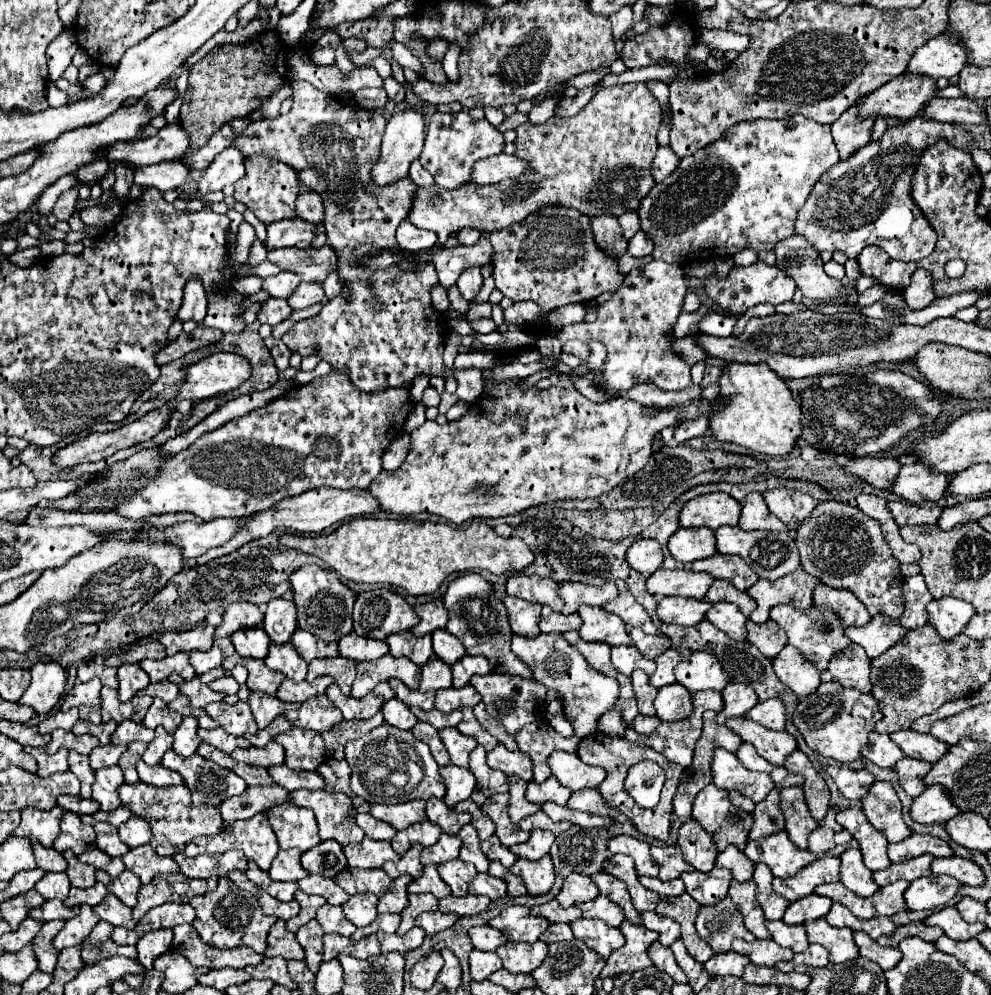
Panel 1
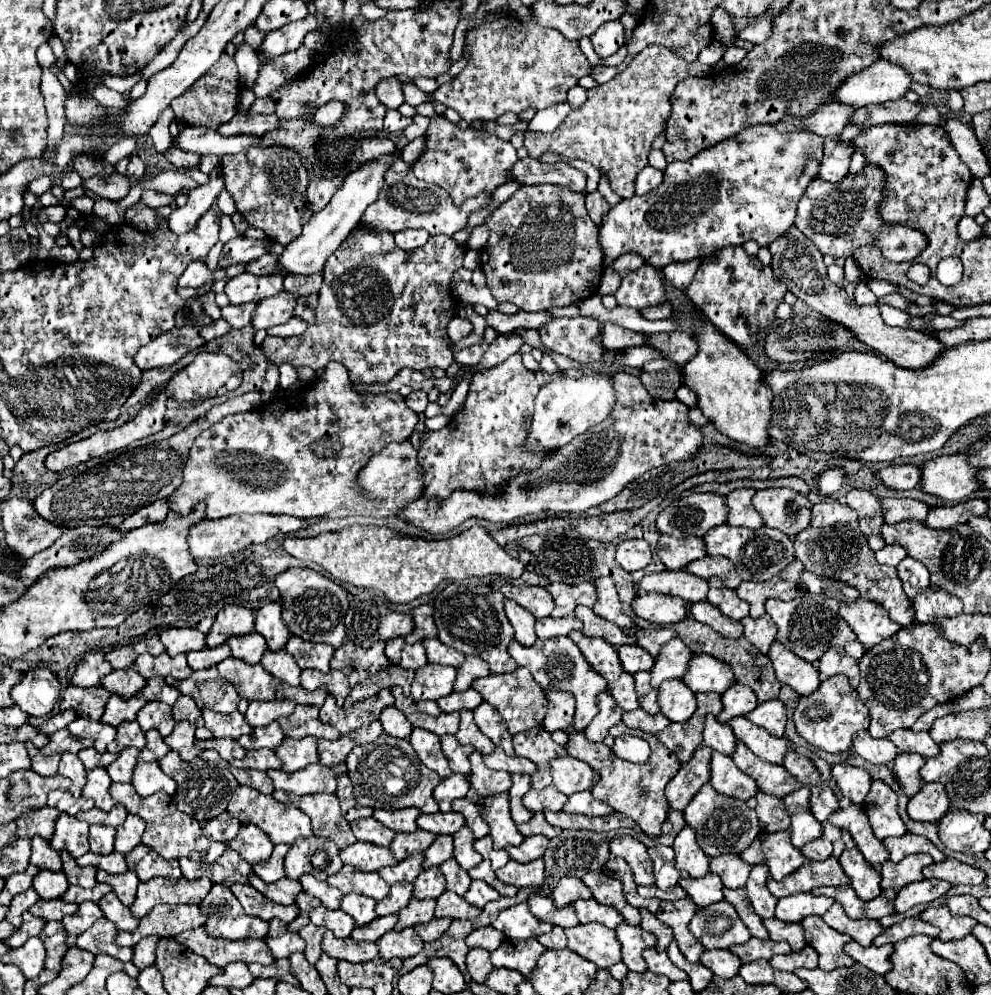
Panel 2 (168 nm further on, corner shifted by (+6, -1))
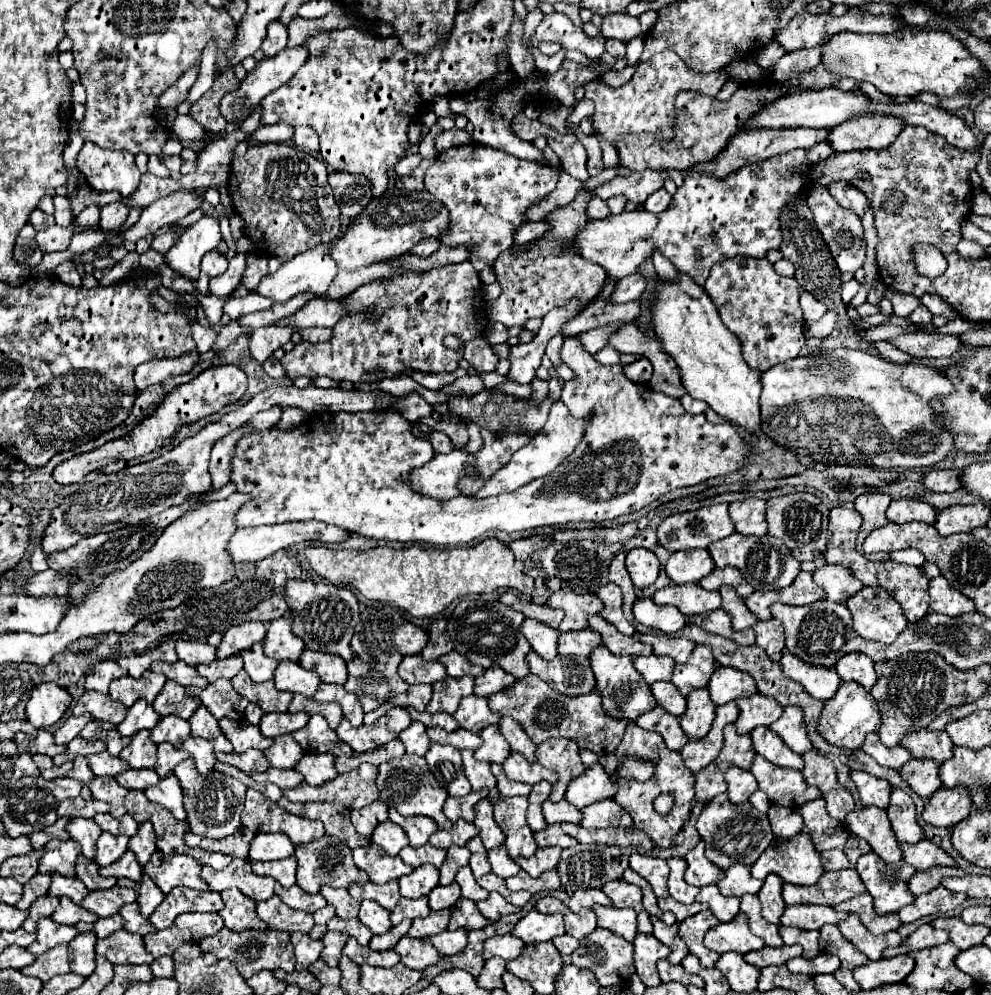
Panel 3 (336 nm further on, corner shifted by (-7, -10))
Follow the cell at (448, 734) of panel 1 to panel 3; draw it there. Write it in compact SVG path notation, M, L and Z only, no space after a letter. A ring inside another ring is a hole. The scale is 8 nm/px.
M462 750L462 760L464 760L464 772L466 772L466 778L470 780L472 790L494 788L494 786L496 786L496 778L492 776L490 764L488 764L488 762L476 760L472 750Z

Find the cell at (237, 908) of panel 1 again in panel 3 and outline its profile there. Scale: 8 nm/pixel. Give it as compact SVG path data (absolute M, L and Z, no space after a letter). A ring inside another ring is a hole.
M228 888L222 894L224 908L218 912L224 920L224 926L232 932L244 932L244 930L266 930L264 922L256 918L256 902L246 898L240 890Z

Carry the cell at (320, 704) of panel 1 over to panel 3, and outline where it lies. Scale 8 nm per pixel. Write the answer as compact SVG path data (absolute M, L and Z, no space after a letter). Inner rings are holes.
M312 714L308 724L302 730L296 730L294 740L300 744L304 752L320 754L330 752L334 756L352 756L354 750L336 738L336 732L328 726L328 722L320 714Z

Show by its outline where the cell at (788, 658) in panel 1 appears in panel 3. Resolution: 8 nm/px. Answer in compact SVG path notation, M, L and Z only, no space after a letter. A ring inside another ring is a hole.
M786 648L782 650L780 666L790 680L800 682L810 696L824 700L824 702L836 694L836 690L840 688L840 682L842 682L834 668L808 666L806 662L802 662L794 654L790 654Z

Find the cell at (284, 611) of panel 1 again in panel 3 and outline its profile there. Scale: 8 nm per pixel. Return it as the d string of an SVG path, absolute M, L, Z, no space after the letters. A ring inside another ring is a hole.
M282 616L270 622L266 632L264 652L276 660L292 660L296 662L304 652L304 642L292 632L292 618Z

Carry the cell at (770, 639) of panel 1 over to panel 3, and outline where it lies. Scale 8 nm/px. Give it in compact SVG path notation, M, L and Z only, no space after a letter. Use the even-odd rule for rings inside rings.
M770 618L766 622L758 622L754 632L756 644L768 654L768 658L772 658L772 662L780 662L780 654L784 650L784 626L776 618Z

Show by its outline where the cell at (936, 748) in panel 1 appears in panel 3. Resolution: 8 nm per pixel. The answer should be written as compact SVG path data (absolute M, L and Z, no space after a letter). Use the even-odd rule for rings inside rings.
M918 730L918 732L908 734L900 744L908 748L914 758L928 758L938 764L952 758L952 748L954 748L944 730L942 732L940 730L938 732Z

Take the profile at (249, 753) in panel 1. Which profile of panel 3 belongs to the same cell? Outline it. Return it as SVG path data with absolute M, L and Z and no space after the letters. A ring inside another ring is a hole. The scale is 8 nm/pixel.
M268 768L266 772L256 772L256 774L252 774L252 778L256 780L256 782L262 782L262 784L266 784L266 782L272 782L272 784L276 784L276 786L280 786L282 790L284 788L292 788L292 786L298 786L300 782L304 782L304 778L302 778L302 774L300 772L296 772L296 770L282 770L282 768Z

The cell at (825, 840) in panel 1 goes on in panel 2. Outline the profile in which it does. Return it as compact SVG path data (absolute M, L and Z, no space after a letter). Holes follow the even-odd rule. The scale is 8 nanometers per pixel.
M819 837L811 843L807 843L801 853L809 859L809 861L823 861L823 859L829 859L831 857L831 851L833 851L833 845L831 841L827 841L825 837Z

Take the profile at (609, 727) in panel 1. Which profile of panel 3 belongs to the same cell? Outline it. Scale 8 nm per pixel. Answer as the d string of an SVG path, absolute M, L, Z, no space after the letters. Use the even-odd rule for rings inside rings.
M528 674L526 678L516 680L512 686L488 696L488 704L492 712L498 712L502 716L512 716L528 734L528 738L534 744L542 744L548 738L572 738L582 748L594 748L596 754L612 754L618 744L622 742L624 728L628 726L628 720L618 720L608 716L608 712L602 708L602 698L598 692L590 692L586 696L568 698L564 694L558 694L552 690L546 682L536 678L534 674ZM544 710L544 724L540 724L540 712Z

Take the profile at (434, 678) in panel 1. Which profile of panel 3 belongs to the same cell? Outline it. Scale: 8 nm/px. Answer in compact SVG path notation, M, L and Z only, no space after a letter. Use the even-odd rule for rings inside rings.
M462 676L462 678L442 678L432 686L432 700L426 706L426 712L448 712L454 714L460 700L464 696L472 694L474 678L472 676Z

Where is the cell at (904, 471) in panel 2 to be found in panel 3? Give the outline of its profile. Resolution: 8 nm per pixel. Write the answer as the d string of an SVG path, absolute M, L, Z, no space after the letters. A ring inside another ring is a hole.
M930 470L922 482L930 492L954 492L960 488L958 474L958 470Z

